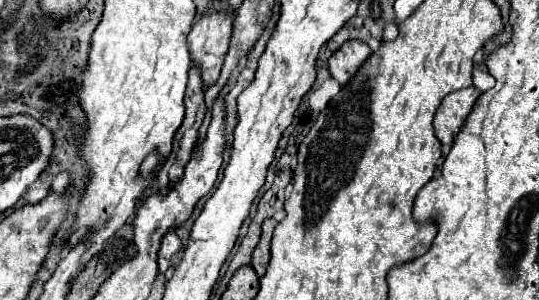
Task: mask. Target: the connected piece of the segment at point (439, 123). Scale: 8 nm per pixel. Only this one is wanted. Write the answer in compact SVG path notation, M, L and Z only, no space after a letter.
M476 87L460 89L450 93L438 107L434 115L434 129L436 137L440 139L442 145L452 145L458 131L462 129L466 117L474 109L476 101L480 97L480 91Z

